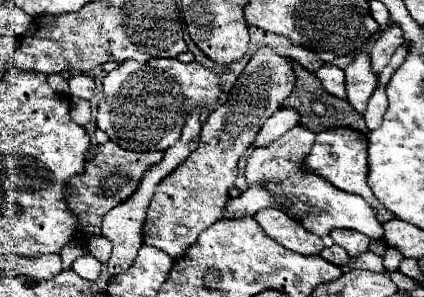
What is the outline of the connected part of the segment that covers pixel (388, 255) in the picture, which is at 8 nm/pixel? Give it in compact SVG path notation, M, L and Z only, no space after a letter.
M386 251L384 253L384 267L386 267L386 271L396 271L400 261L402 261L402 257L404 255L400 255L400 251Z

